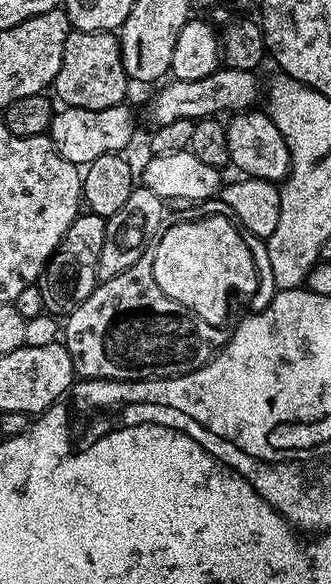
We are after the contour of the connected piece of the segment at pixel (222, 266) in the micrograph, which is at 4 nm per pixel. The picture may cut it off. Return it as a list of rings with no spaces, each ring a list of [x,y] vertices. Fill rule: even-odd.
[[[208,215],[203,219],[184,220],[170,225],[160,234],[155,243],[154,277],[165,295],[181,303],[191,313],[210,325],[222,326],[229,311],[231,291],[250,297],[258,287],[258,275],[254,259],[242,232],[226,215]]]

